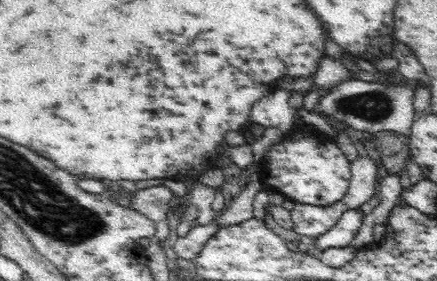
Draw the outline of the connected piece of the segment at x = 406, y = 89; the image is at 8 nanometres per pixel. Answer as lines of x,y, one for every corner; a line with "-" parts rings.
404,77
404,83
396,83
392,79
375,82
355,79
343,81
319,98
319,110
329,122
345,124
353,130
358,130
357,132
369,132
378,140
390,132
409,135
413,120
418,115
413,106
414,84
418,81

